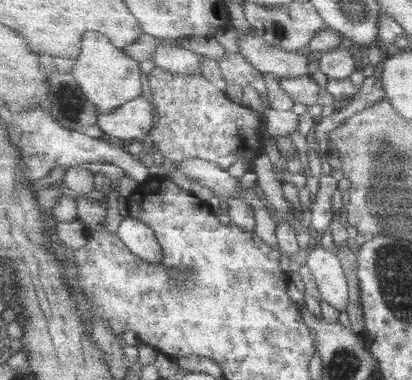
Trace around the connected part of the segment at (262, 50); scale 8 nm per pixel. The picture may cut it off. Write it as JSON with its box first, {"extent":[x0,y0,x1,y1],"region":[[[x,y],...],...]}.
{"extent":[238,31,312,79],"region":[[[253,31],[249,35],[238,34],[238,47],[238,52],[263,73],[272,73],[276,78],[282,79],[309,75],[308,63],[312,57],[309,52],[283,49],[281,46],[266,42]]]}

